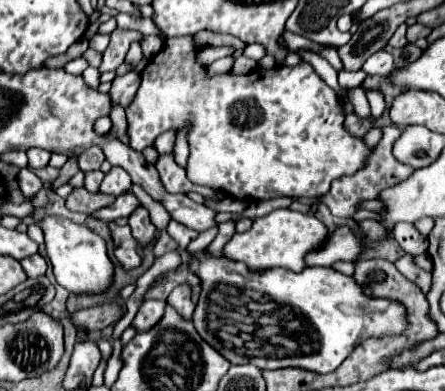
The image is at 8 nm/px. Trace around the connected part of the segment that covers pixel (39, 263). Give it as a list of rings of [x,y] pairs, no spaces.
[[[37,253],[35,257],[27,257],[21,261],[27,277],[39,277],[39,275],[45,275],[47,271],[47,261]]]

